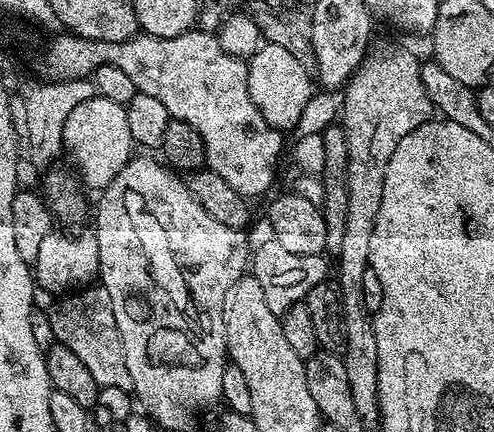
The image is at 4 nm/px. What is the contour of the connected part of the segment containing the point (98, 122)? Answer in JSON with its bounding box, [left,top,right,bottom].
[62,95,135,192]

